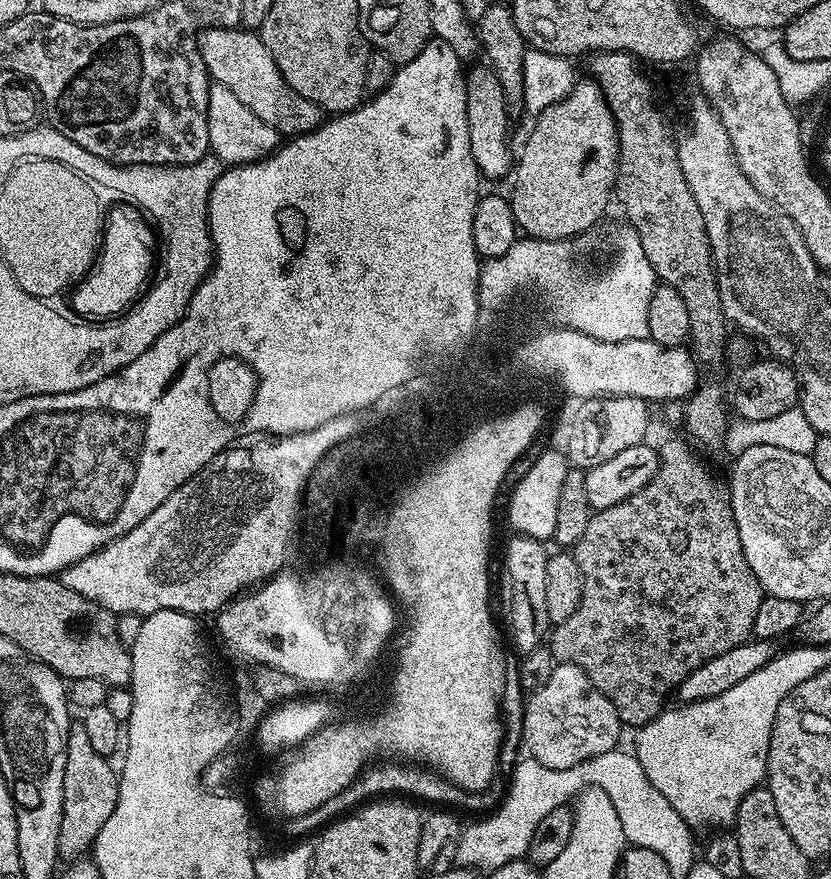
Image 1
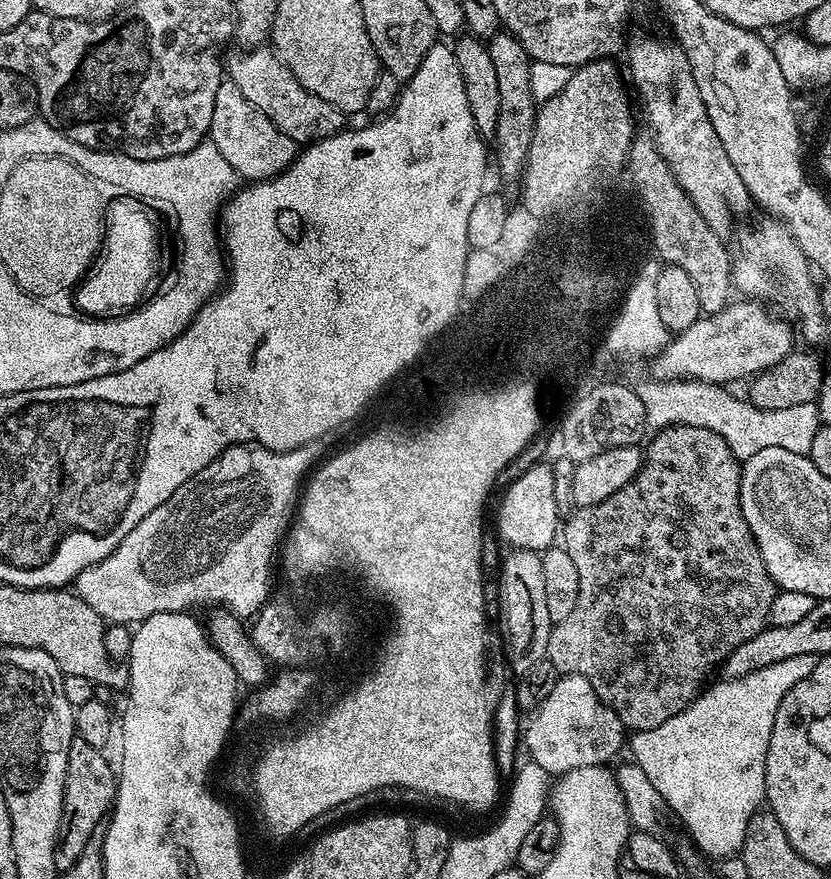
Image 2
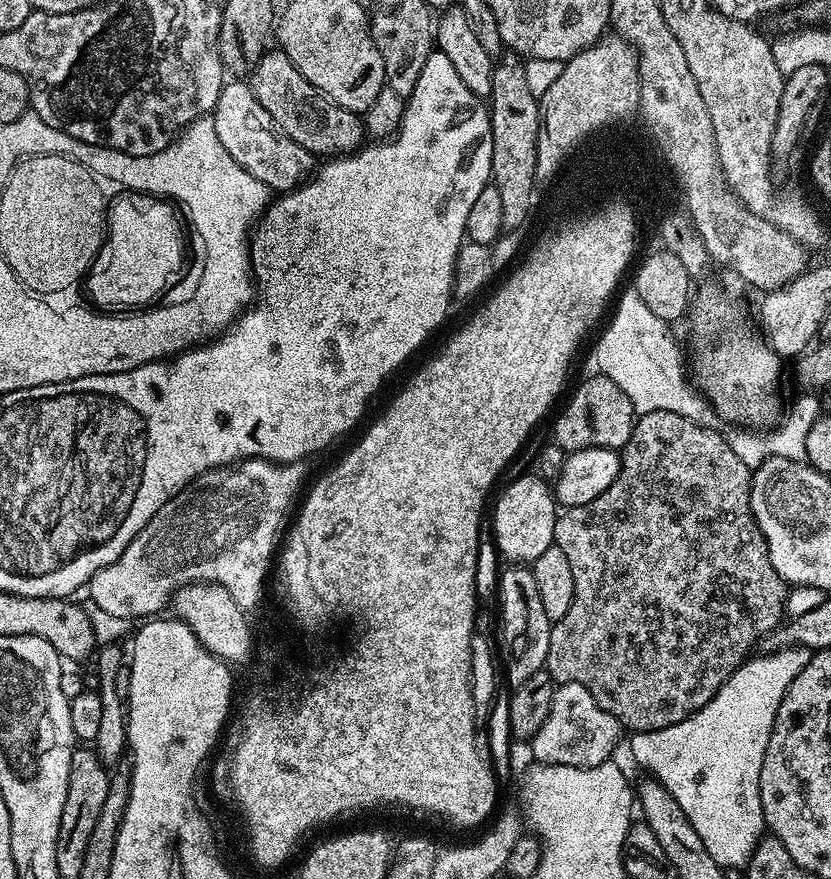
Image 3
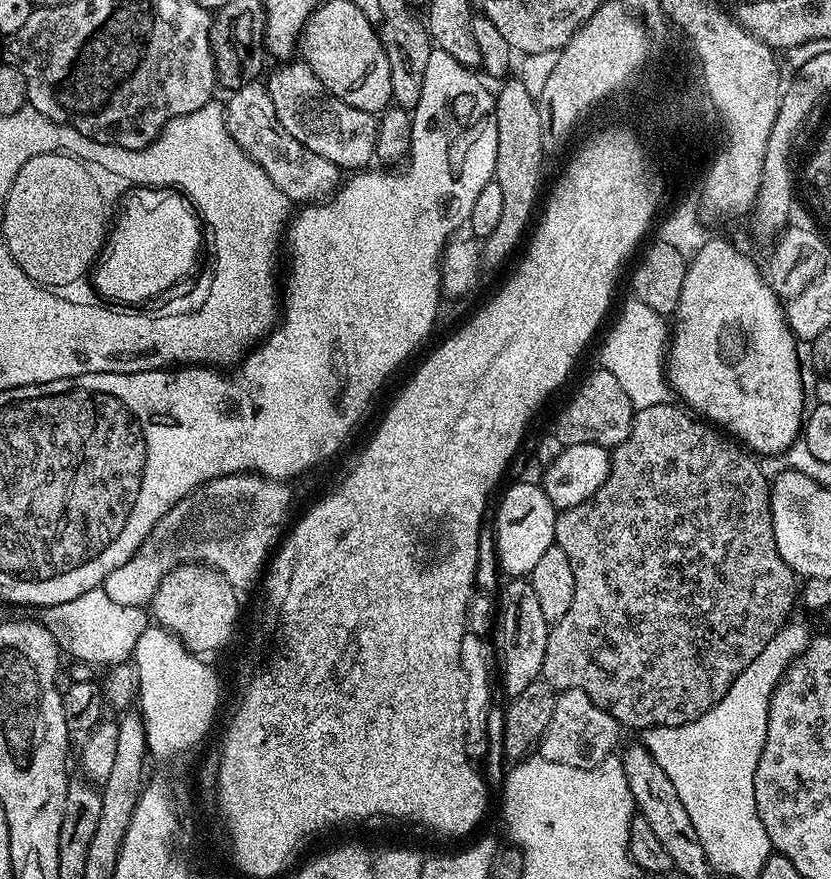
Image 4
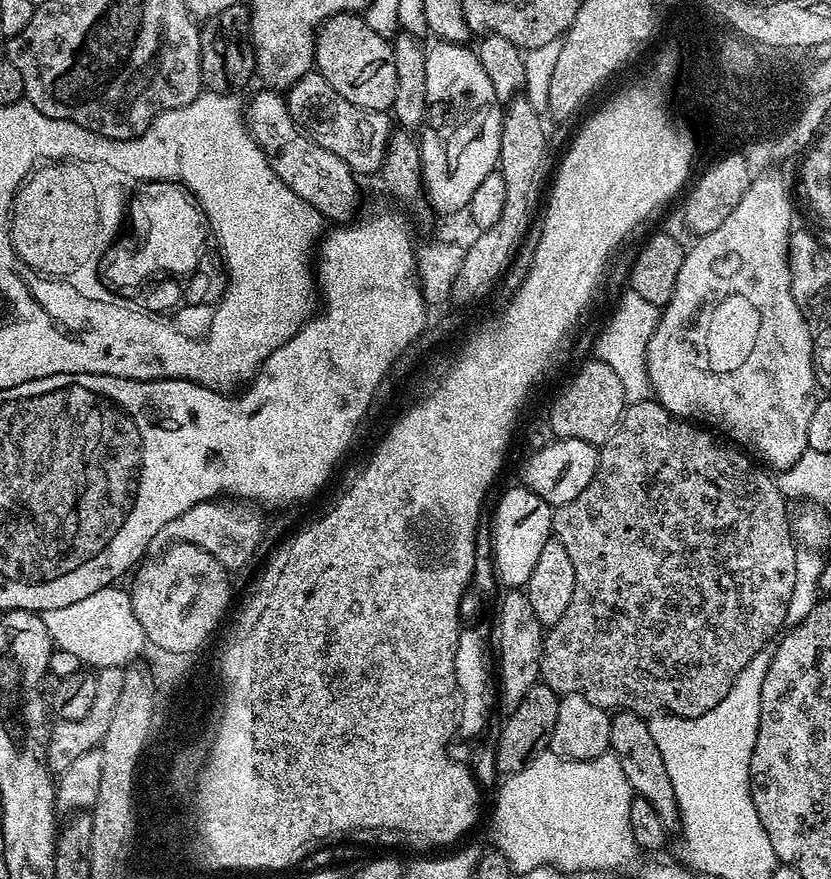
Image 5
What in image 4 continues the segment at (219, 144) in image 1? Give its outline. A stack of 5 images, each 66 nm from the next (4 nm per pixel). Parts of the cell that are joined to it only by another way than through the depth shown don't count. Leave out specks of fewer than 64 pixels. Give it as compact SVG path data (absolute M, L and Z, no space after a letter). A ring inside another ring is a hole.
M252 81L235 89L229 96L231 98L224 106L229 134L244 153L266 171L267 177L278 190L286 194L290 202L311 203L331 195L339 187L341 169L329 159L315 154L314 150L307 149L302 142L287 133L286 128L278 122L273 99L270 98L265 83Z

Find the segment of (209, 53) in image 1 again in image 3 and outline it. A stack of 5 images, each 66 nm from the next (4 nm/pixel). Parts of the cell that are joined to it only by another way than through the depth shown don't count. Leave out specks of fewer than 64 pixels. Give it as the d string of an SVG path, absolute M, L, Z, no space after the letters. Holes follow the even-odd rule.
M265 51L258 66L250 73L250 85L258 102L266 108L277 127L317 157L331 158L337 154L348 154L365 143L363 119L357 113L338 106L323 96L313 84L306 82L298 66L294 66L284 52Z

